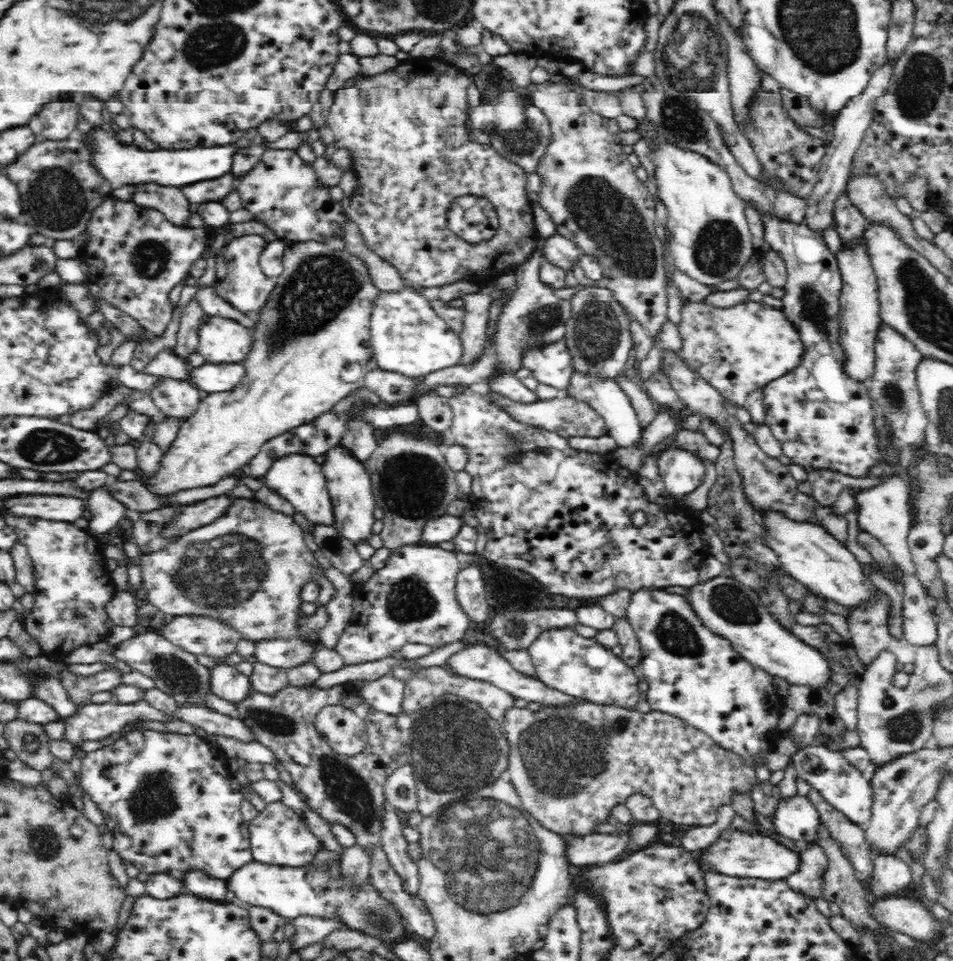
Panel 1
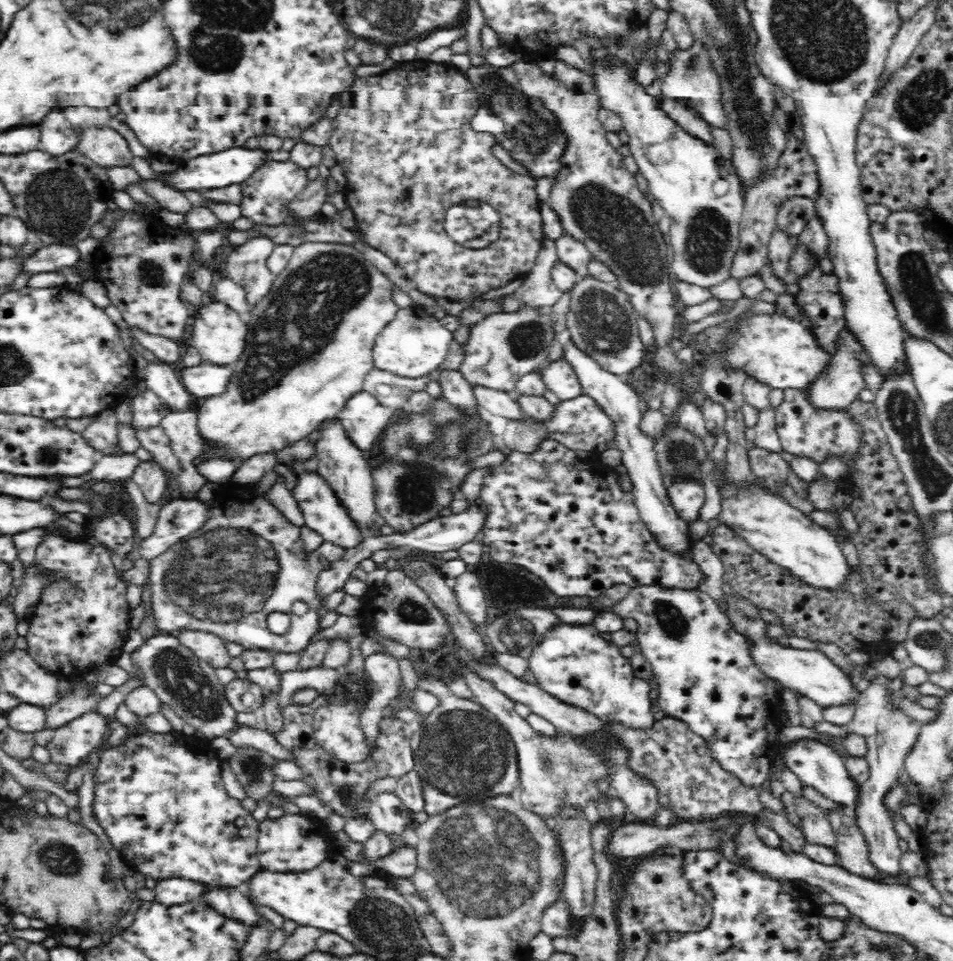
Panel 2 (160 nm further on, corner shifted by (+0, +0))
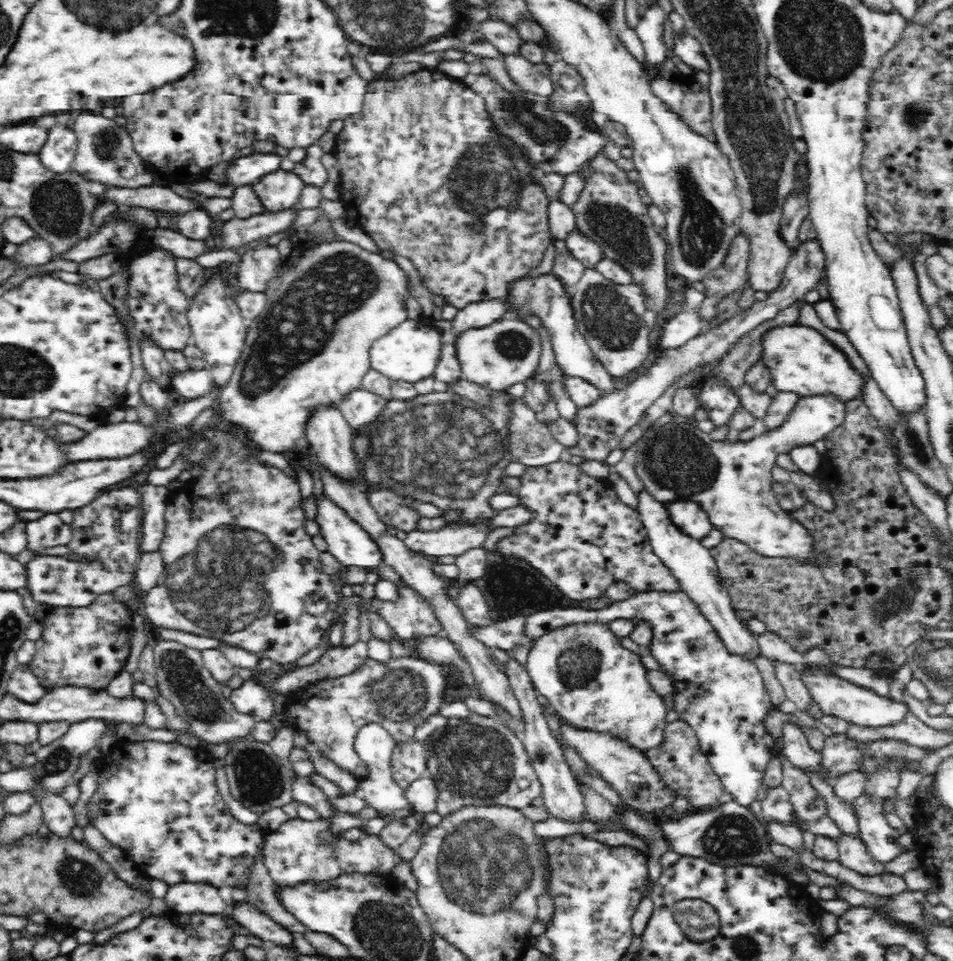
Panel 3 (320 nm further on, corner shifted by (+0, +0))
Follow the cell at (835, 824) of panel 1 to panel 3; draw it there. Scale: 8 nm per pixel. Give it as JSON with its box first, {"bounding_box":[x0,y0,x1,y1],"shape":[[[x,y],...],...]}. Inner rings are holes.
{"bounding_box":[837,833,886,876],"shape":[[[842,833],[837,838],[839,857],[842,866],[866,876],[876,876],[886,873],[886,867],[876,862],[868,852],[864,841],[852,833]]]}

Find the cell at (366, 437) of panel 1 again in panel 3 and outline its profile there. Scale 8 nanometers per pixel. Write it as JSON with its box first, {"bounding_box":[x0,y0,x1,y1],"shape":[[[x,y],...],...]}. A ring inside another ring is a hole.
{"bounding_box":[338,388,387,430],"shape":[[[364,388],[350,392],[338,406],[353,430],[375,423],[386,408],[387,400]]]}

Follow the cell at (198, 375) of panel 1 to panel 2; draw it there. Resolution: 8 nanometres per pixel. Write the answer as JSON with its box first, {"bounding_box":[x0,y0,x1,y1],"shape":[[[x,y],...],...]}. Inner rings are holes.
{"bounding_box":[178,362,234,401],"shape":[[[202,362],[198,366],[178,367],[182,384],[198,401],[226,392],[234,374],[232,365]]]}

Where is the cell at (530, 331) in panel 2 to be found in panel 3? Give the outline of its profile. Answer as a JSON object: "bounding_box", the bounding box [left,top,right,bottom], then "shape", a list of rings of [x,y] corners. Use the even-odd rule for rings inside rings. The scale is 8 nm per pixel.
{"bounding_box":[455,316,541,393],"shape":[[[511,316],[482,328],[469,328],[455,340],[455,350],[463,378],[485,386],[496,393],[504,393],[511,386],[533,377],[541,365],[540,334],[523,319]]]}

